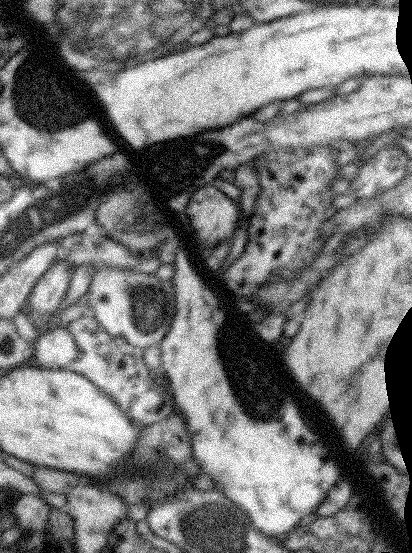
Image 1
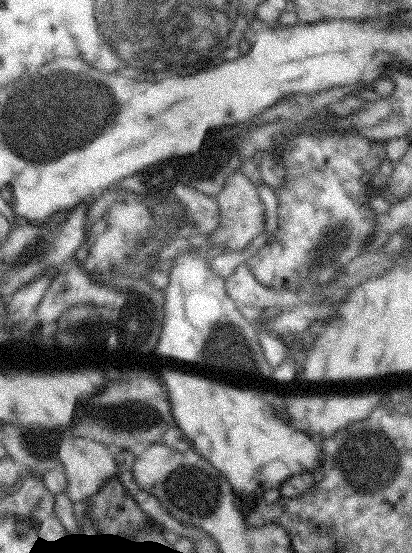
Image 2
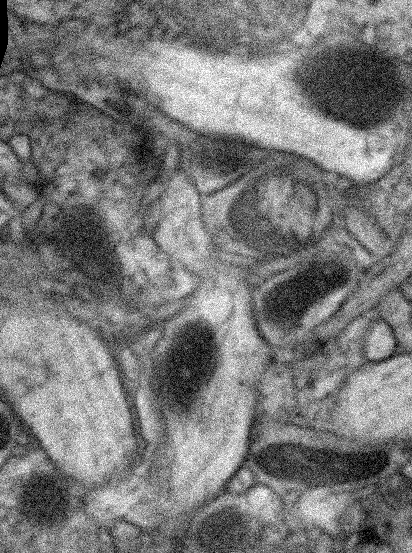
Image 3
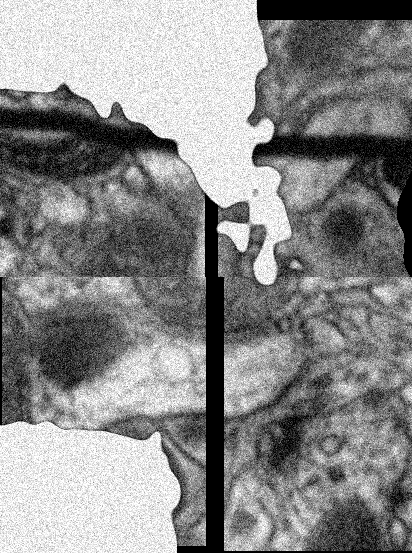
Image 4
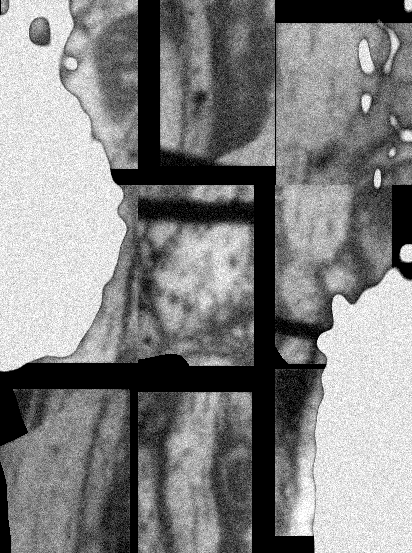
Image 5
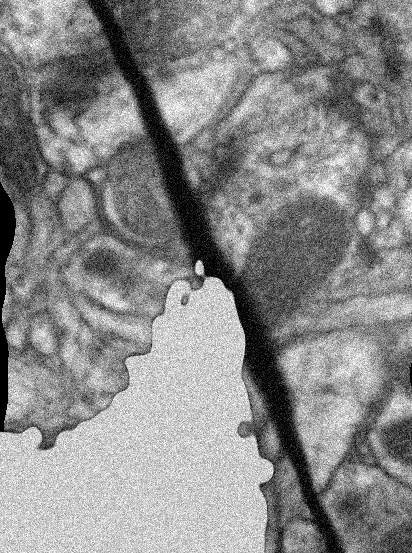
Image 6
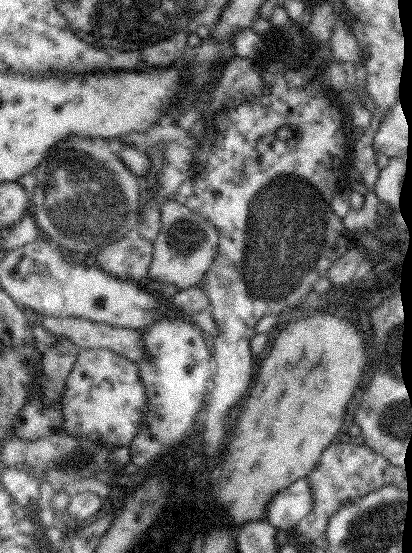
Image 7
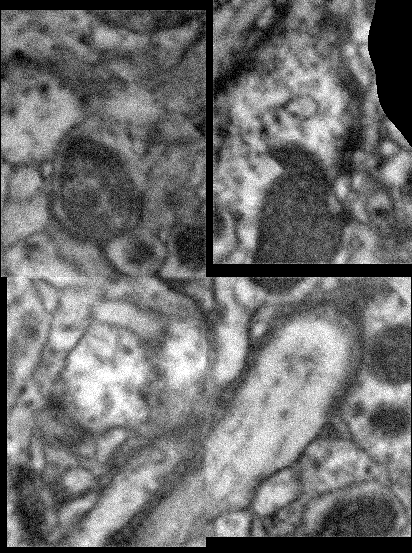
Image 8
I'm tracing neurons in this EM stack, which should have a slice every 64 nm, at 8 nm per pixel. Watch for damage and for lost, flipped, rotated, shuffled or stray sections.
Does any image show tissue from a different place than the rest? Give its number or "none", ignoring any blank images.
5

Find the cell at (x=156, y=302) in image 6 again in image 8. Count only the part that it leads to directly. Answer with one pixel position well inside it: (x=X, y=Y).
(x=35, y=263)

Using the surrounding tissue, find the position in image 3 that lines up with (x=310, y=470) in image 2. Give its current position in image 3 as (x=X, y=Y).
(x=107, y=512)

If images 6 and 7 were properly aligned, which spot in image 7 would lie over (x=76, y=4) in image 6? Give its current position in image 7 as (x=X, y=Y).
(x=13, y=8)

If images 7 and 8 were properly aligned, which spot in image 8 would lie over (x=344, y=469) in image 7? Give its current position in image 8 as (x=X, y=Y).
(x=328, y=463)

